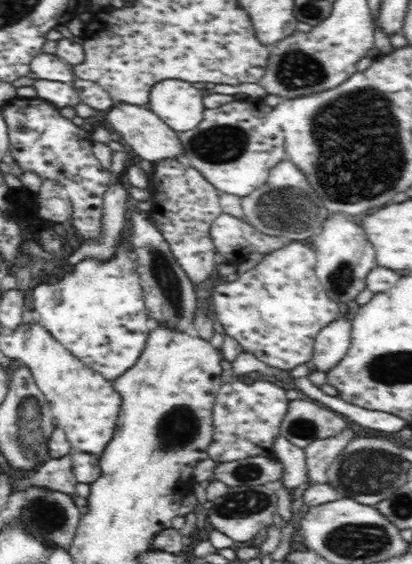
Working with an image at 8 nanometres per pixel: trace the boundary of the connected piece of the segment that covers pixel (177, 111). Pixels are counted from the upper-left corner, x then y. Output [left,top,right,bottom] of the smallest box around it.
[149,78,206,132]

